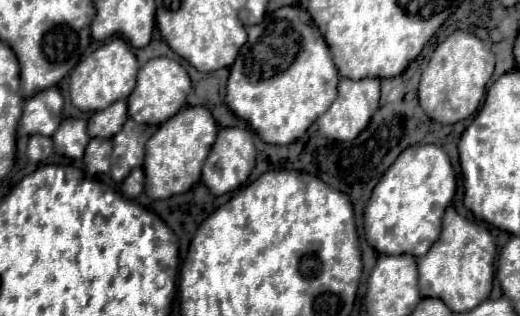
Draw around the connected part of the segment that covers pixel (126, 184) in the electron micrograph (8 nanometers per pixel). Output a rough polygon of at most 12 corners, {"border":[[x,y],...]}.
{"border":[[133,169],[121,183],[121,193],[135,199],[143,191],[143,169]]}

